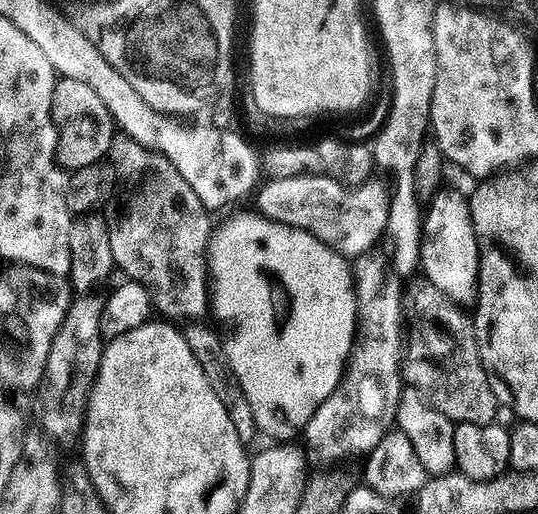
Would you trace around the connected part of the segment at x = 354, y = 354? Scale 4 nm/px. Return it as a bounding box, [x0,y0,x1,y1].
[302,251,404,461]

